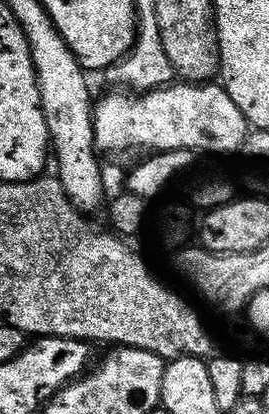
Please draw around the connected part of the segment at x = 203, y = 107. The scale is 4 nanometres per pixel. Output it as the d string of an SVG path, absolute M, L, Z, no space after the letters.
M169 82L161 87L152 88L148 91L141 91L139 94L133 95L128 90L112 90L109 96L104 96L94 104L92 114L92 132L96 135L95 145L97 149L108 152L120 152L123 148L148 148L144 150L155 150L156 152L169 152L170 150L178 150L179 148L190 148L201 154L213 154L212 152L232 152L239 153L240 147L244 145L244 137L246 135L246 121L242 110L238 110L238 106L234 106L234 101L230 99L230 94L226 94L226 90L221 88L216 82Z

